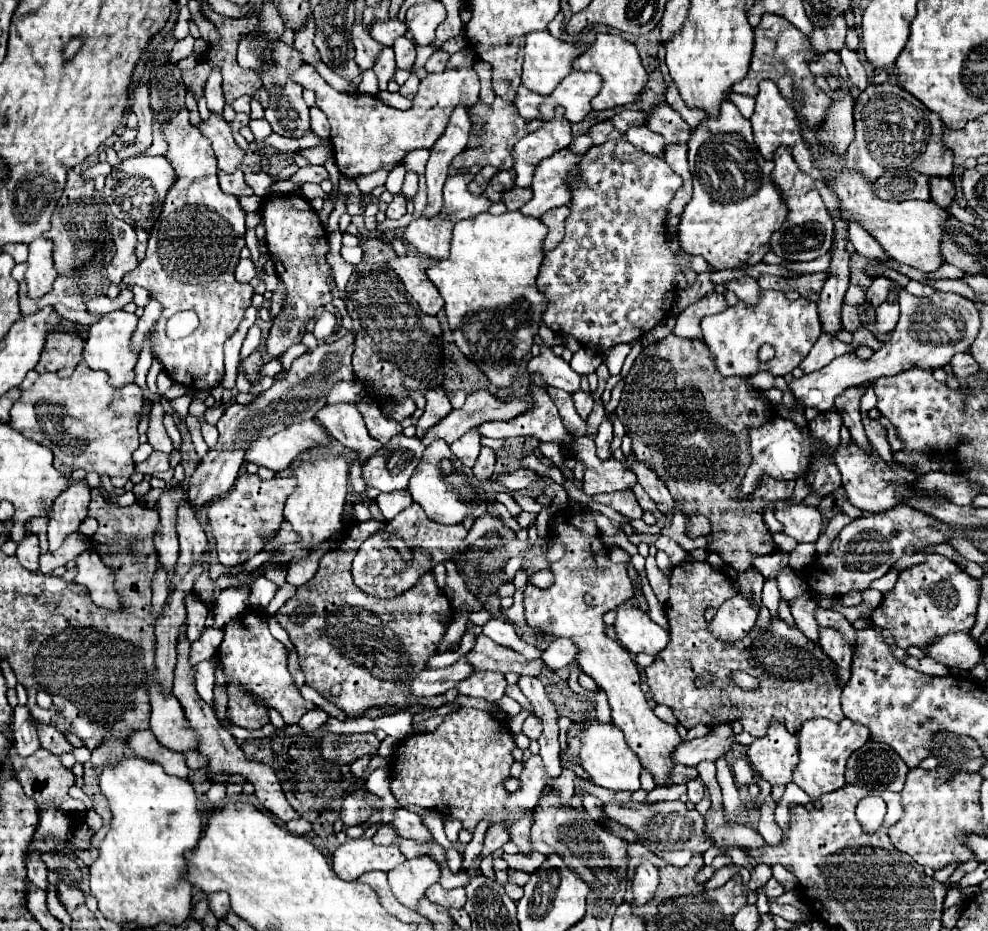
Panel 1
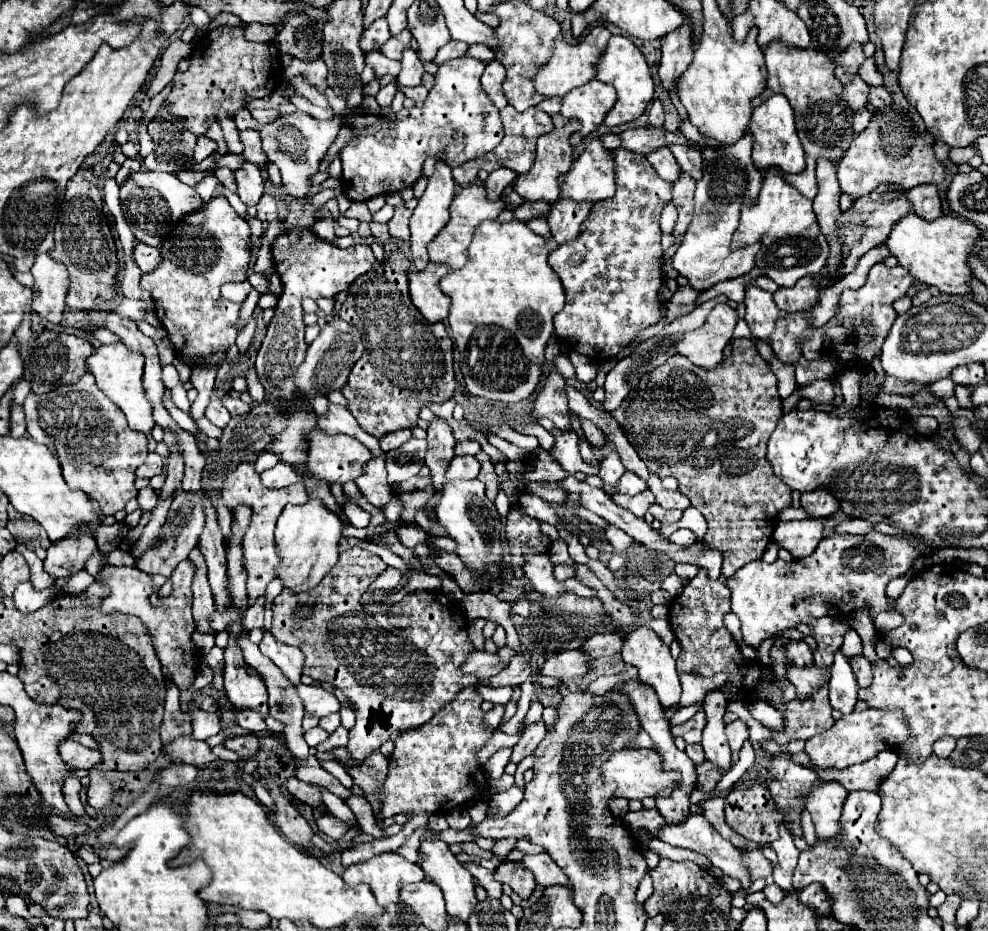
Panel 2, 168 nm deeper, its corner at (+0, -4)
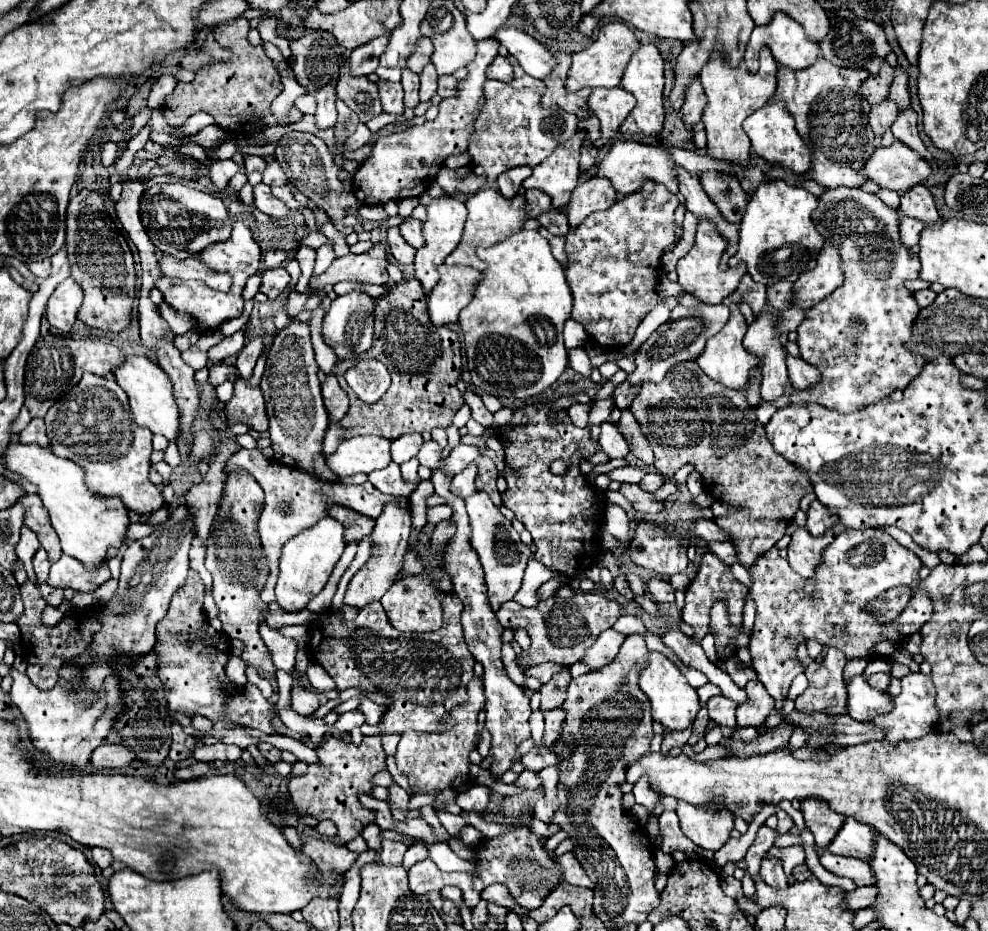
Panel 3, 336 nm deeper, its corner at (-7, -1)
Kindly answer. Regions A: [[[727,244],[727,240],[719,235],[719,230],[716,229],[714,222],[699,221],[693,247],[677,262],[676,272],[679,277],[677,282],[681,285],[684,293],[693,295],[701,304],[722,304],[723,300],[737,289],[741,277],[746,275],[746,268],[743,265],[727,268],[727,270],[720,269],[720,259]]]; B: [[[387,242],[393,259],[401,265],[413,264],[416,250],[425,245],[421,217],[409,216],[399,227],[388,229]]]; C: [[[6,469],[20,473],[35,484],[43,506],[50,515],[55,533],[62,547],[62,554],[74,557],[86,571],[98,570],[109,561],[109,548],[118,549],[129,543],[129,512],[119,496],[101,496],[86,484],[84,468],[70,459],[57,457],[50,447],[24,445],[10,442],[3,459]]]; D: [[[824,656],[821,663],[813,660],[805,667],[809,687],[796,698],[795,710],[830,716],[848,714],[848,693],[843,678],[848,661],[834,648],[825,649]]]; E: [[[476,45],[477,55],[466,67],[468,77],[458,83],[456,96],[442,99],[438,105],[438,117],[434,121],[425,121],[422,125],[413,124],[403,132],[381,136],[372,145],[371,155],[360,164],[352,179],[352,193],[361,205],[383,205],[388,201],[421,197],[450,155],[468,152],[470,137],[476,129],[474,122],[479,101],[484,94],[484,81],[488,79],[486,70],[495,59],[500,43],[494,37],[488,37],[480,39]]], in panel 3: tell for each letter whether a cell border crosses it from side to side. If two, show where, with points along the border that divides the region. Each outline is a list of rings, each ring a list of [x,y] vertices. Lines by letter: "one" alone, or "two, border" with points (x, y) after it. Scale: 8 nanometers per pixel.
A: one
B: two, border (398, 227), (402, 238), (416, 249)
C: one
D: one
E: one

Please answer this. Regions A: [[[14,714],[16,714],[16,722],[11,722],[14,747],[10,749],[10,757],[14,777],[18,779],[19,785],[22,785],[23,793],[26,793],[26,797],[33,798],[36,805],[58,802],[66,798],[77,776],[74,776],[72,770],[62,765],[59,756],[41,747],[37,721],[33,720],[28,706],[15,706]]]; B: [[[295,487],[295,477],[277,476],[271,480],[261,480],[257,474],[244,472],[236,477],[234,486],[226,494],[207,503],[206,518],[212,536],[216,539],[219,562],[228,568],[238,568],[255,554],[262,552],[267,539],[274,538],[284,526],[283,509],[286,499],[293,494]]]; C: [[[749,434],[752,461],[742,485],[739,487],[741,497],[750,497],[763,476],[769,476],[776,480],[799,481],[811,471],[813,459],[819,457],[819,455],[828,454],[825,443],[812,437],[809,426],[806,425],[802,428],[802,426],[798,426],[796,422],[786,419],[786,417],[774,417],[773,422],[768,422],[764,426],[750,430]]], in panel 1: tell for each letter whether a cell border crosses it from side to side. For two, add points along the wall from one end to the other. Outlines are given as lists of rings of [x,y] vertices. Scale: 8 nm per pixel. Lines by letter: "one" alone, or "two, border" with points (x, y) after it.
A: two, border (40, 746), (27, 756), (21, 756), (13, 748)
B: one
C: one

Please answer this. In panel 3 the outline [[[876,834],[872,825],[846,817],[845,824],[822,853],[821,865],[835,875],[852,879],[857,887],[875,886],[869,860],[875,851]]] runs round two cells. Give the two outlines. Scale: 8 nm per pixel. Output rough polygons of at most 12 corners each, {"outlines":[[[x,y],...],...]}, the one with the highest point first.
{"outlines":[[[854,817],[826,850],[835,856],[869,861],[875,851],[872,825]],[[824,850],[827,871],[852,879],[857,887],[875,886],[869,861],[835,856]]]}

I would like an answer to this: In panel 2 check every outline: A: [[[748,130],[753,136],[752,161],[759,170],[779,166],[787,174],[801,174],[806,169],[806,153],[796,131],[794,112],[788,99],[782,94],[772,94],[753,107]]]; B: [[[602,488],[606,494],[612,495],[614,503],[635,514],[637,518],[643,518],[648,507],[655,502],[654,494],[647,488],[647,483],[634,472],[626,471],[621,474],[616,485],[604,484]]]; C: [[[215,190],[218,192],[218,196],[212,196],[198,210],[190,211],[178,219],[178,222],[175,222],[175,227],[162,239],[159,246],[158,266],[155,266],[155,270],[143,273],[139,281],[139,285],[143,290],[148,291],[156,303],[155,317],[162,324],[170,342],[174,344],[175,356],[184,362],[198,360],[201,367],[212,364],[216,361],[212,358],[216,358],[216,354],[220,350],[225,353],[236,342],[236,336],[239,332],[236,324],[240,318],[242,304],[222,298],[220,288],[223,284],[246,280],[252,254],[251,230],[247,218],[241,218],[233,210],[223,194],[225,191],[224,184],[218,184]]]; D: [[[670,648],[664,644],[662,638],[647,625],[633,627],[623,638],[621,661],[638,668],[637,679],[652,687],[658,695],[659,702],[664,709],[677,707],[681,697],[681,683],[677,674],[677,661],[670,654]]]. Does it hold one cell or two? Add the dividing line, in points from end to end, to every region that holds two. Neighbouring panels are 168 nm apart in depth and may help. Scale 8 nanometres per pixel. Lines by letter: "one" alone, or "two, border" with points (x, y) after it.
A: one
B: two, border (646, 489), (634, 495), (611, 494)
C: one
D: one

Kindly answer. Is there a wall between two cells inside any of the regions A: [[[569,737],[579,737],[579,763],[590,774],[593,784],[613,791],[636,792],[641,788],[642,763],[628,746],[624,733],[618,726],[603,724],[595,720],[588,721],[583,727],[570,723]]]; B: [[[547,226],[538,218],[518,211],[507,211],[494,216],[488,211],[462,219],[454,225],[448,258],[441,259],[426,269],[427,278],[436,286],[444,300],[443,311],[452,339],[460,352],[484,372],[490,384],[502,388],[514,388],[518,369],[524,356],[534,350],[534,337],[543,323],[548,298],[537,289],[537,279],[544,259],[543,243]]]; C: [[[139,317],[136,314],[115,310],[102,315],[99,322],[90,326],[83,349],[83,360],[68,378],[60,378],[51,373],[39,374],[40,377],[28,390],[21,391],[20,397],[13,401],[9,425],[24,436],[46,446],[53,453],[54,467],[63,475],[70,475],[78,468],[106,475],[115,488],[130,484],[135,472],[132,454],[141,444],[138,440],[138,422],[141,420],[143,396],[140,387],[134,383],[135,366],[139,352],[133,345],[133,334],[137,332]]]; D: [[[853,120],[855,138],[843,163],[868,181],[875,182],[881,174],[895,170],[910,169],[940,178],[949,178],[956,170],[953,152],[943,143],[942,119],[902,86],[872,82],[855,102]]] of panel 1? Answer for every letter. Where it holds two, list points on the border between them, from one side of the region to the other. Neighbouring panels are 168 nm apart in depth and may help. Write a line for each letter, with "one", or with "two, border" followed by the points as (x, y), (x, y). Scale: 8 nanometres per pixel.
A: one
B: one
C: two, border (83, 358), (93, 369), (102, 370), (108, 376), (111, 385), (123, 386), (133, 383)
D: one

